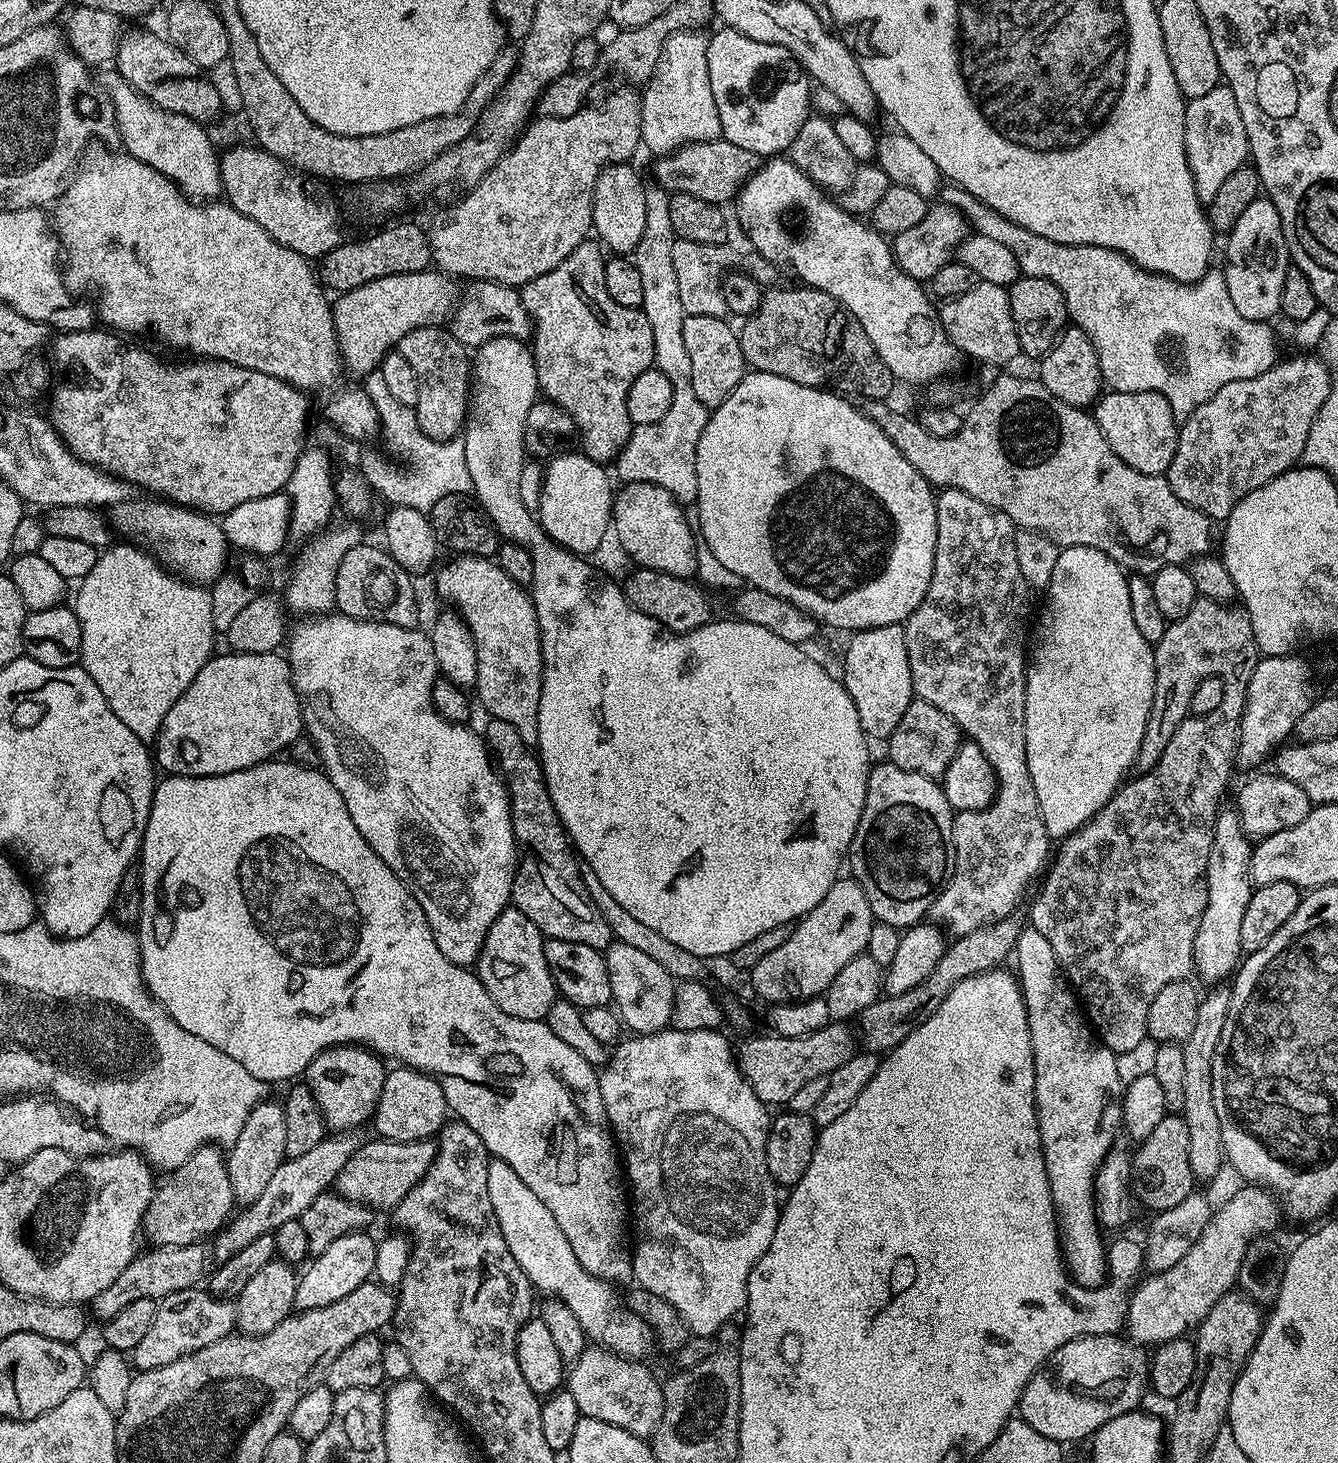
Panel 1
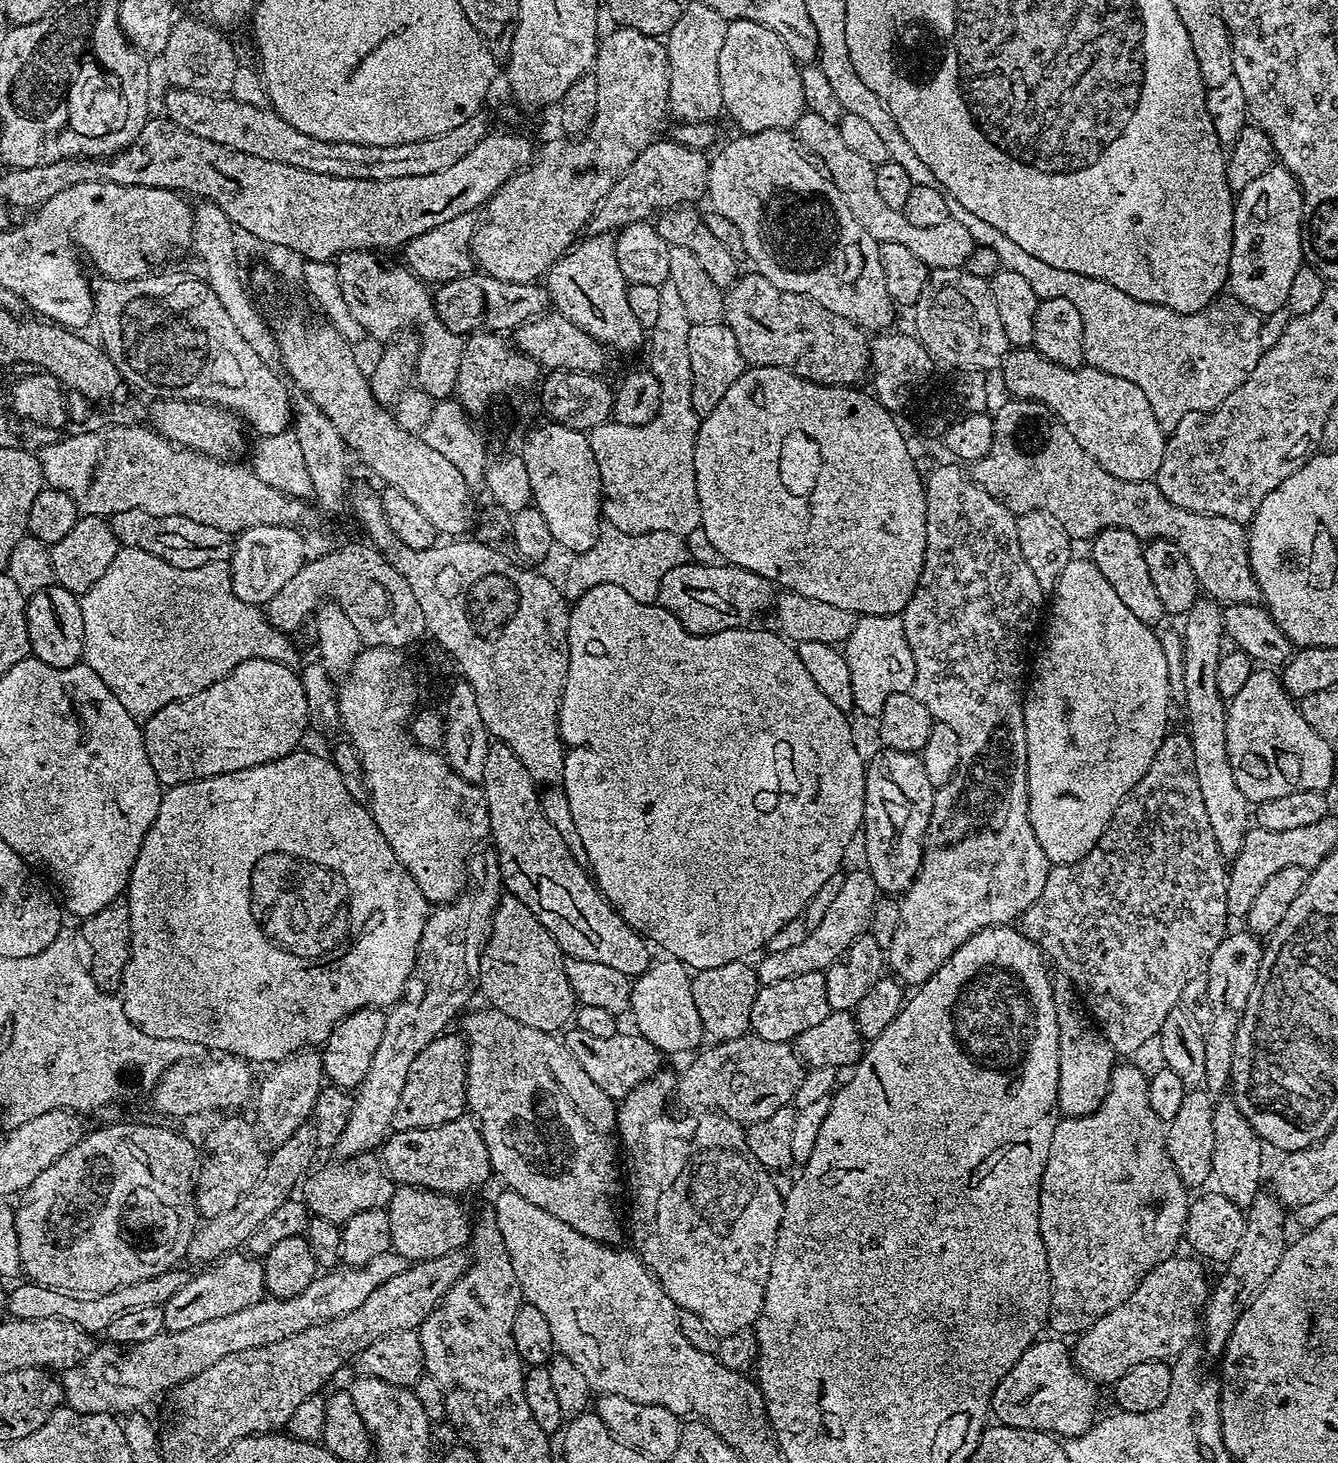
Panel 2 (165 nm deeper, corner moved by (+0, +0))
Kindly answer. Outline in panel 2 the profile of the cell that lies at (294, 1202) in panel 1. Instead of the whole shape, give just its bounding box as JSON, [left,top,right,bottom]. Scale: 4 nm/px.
[334,880,502,1157]

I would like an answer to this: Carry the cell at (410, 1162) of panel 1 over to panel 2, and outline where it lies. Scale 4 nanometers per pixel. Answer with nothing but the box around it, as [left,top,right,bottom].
[378,1115,493,1194]

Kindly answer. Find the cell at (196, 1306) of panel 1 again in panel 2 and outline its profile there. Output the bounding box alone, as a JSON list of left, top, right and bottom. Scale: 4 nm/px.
[164,1254,265,1332]

